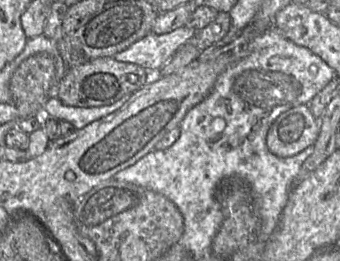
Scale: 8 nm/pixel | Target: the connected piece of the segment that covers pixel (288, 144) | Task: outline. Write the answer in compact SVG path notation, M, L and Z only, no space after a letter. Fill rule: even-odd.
M300 105L287 110L275 119L267 132L266 145L270 152L278 157L291 157L313 146L319 131L320 122L313 116L309 105Z

